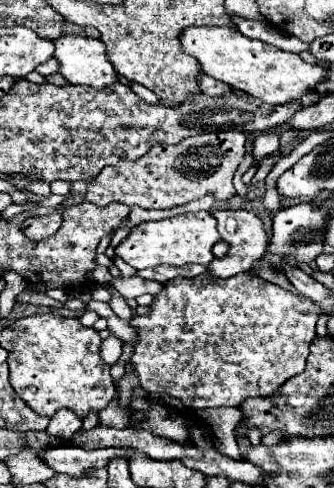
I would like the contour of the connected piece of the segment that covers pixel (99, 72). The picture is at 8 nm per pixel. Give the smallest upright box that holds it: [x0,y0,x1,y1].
[54,34,118,90]

